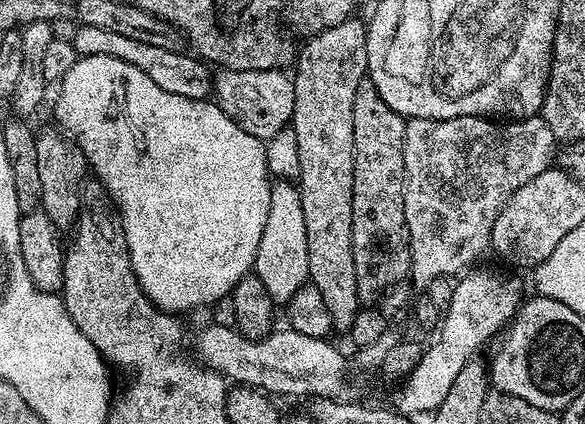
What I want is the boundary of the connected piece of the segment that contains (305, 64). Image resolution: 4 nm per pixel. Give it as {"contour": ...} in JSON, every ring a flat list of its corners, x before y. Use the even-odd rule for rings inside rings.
{"contour":[[350,17,341,24,334,25,303,40,304,48,299,48,295,60,296,75,291,76,294,85,294,113,290,129,298,141,298,186,302,213,306,217,306,245,308,246,308,278,322,293,326,309,330,309,333,328,337,332,347,332,354,317,362,310,360,294,356,292,354,273,354,245,352,244,352,190,354,189,354,92,358,81,368,73,366,41,368,28,365,20]]}

